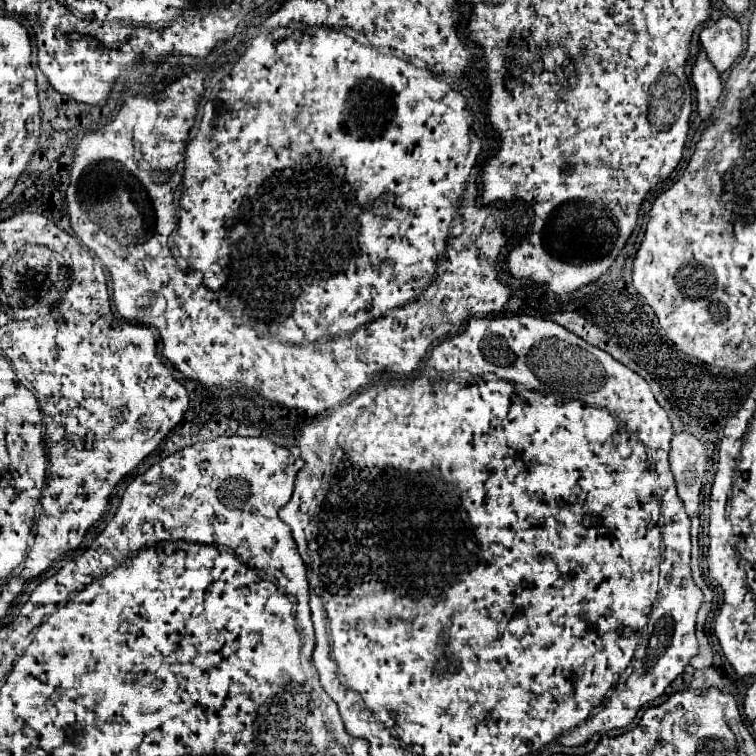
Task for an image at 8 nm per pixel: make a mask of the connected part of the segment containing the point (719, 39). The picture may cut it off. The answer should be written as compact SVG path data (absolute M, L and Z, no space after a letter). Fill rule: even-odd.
M723 15L717 21L709 21L701 29L701 45L711 59L711 63L717 67L719 73L727 71L735 59L741 55L743 47L743 35L737 19Z

